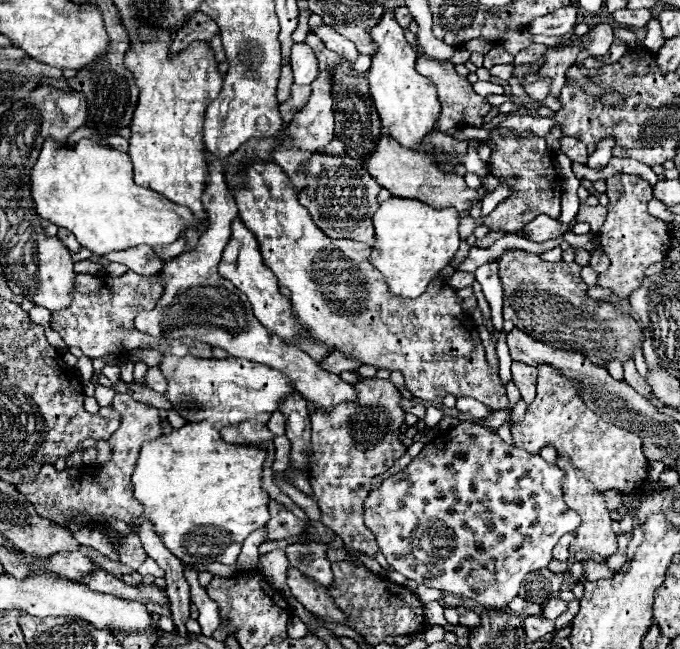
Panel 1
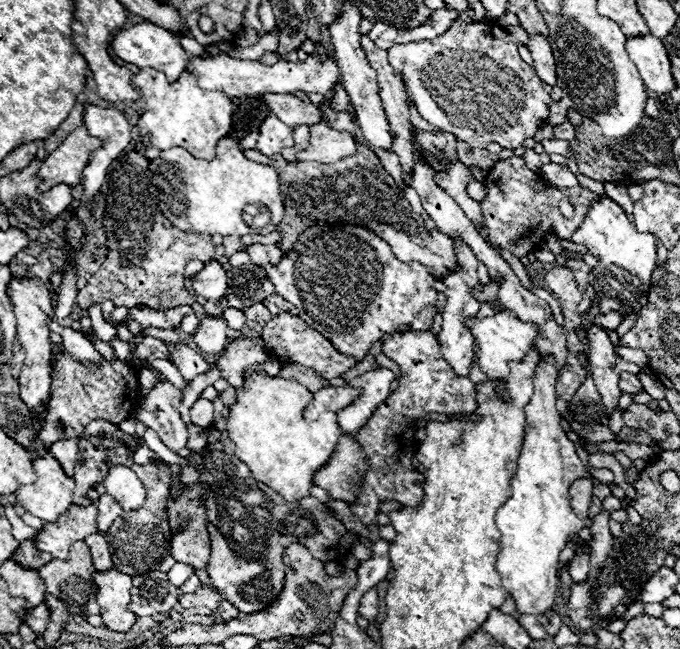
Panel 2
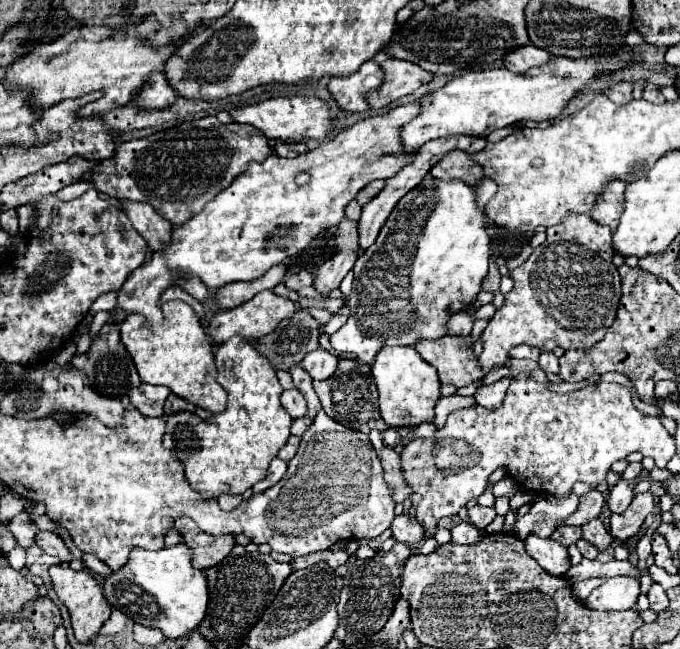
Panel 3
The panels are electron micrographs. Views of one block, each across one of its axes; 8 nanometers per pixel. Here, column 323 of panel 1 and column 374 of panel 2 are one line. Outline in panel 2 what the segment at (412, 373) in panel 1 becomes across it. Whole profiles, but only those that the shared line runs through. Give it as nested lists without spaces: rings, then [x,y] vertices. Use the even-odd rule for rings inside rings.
[[[308,226],[284,260],[264,270],[276,294],[294,304],[308,326],[356,360],[362,360],[382,334],[400,326],[430,330],[436,316],[436,278],[420,262],[396,260],[388,242],[362,226],[346,226],[344,232],[320,232],[320,226]]]

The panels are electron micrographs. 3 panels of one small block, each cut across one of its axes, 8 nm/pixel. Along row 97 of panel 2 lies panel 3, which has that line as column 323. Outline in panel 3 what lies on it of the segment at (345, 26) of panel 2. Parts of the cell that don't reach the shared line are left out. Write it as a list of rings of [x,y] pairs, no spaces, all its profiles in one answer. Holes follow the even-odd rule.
[[[318,348],[310,354],[306,354],[306,358],[302,360],[302,368],[314,378],[314,380],[326,380],[334,374],[338,366],[338,358],[334,354],[330,354],[324,348]]]

